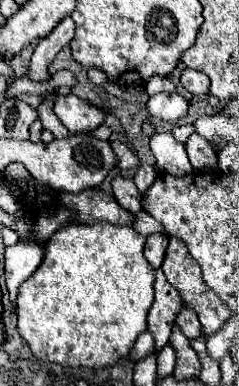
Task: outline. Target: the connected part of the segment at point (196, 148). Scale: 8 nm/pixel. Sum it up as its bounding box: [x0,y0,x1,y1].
[185,133,217,171]

